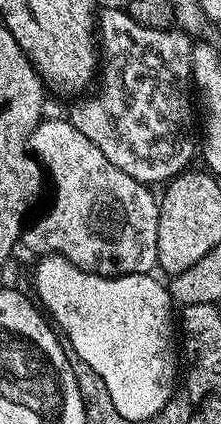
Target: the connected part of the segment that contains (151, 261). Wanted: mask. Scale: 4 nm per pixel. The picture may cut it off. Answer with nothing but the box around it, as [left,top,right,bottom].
[23,117,161,276]

